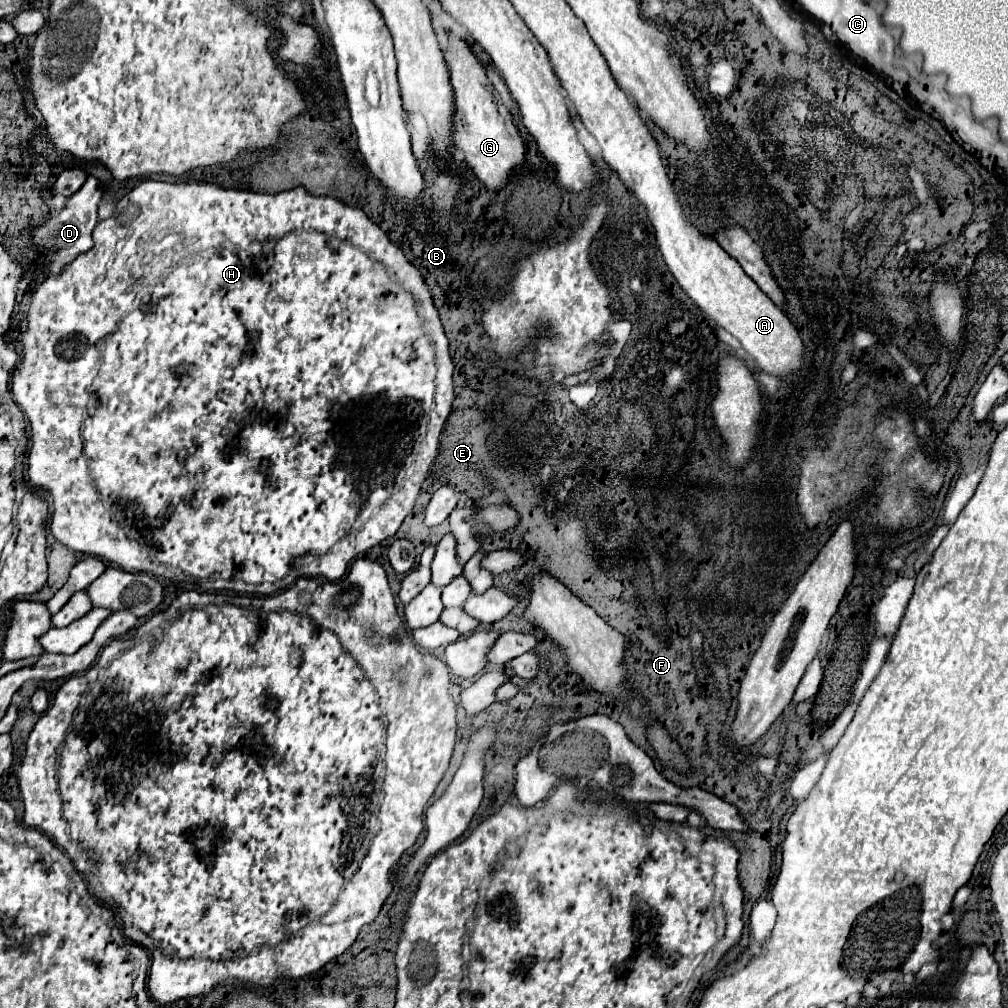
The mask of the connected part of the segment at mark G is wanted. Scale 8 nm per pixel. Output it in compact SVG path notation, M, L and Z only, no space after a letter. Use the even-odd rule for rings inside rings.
M449 34L449 48L445 60L451 70L451 84L455 90L455 146L463 152L465 164L477 180L493 194L501 192L515 168L525 164L525 140L517 130L513 116L501 102L499 92L489 82L483 64L473 56L469 46L457 36Z

